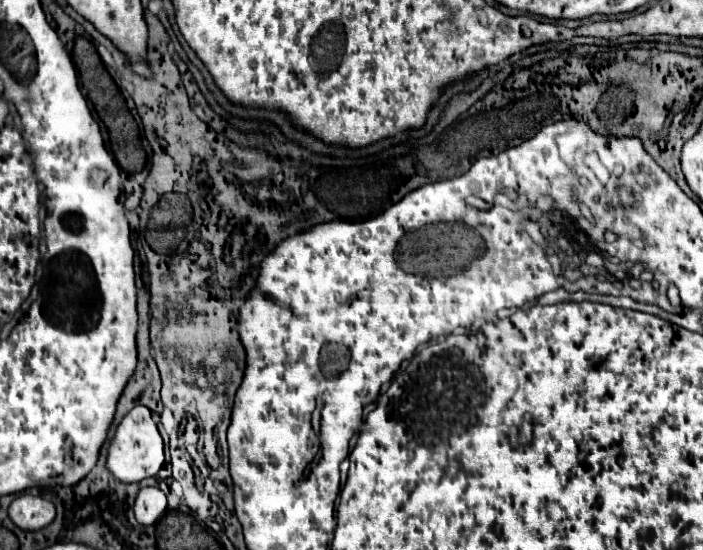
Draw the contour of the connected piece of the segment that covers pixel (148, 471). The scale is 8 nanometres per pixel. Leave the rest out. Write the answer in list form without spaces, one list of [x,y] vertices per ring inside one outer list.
[[[134,406],[120,422],[114,442],[108,452],[108,470],[122,482],[140,482],[148,476],[156,476],[164,464],[164,444],[162,436],[152,420],[152,412],[146,406]]]

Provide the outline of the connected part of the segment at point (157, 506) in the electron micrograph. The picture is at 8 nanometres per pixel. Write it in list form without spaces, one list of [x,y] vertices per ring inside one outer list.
[[[142,488],[138,498],[136,498],[136,504],[134,504],[134,514],[136,514],[136,520],[144,526],[150,526],[154,524],[166,510],[166,496],[162,490],[158,488]]]

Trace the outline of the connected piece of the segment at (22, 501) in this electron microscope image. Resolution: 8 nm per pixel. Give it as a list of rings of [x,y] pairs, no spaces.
[[[24,494],[24,496],[18,496],[10,504],[8,516],[22,530],[40,530],[54,520],[56,510],[54,510],[52,502],[48,502],[40,496]]]

